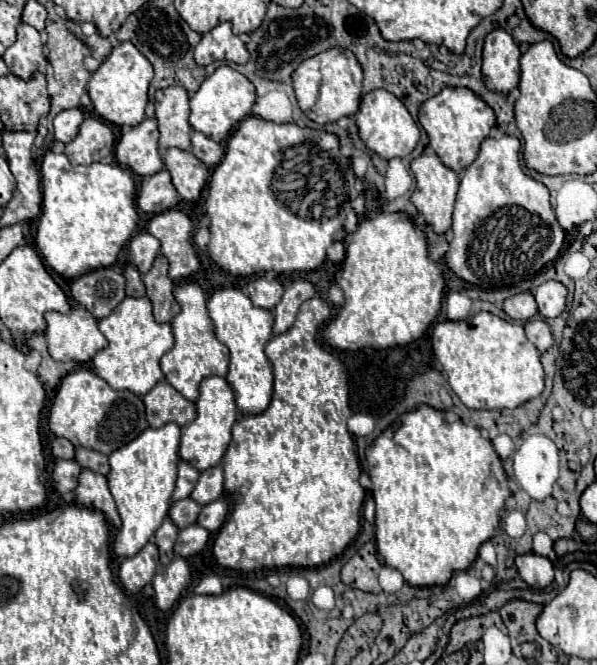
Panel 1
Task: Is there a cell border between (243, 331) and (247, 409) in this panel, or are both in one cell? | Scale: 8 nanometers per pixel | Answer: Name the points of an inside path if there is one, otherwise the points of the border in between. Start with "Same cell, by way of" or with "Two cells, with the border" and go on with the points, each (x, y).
Same cell, by way of (253, 351), (266, 371), (252, 404)

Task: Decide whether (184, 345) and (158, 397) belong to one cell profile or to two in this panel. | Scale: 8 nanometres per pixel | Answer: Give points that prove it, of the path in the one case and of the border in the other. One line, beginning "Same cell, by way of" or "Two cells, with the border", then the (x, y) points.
Two cells, with the border (165, 380), (168, 380), (168, 383), (186, 397), (188, 401), (196, 402)

